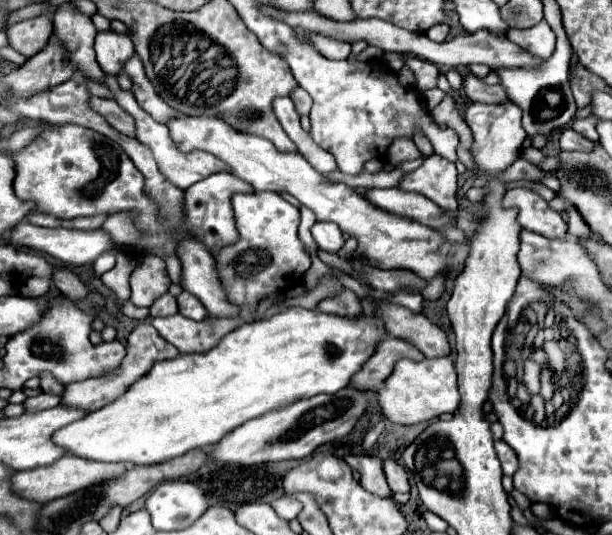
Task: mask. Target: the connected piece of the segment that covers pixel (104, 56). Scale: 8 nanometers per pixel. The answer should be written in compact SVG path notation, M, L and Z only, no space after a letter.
M114 30L98 32L96 36L96 60L100 68L108 74L120 74L124 62L134 54L134 44L128 34L118 34Z

